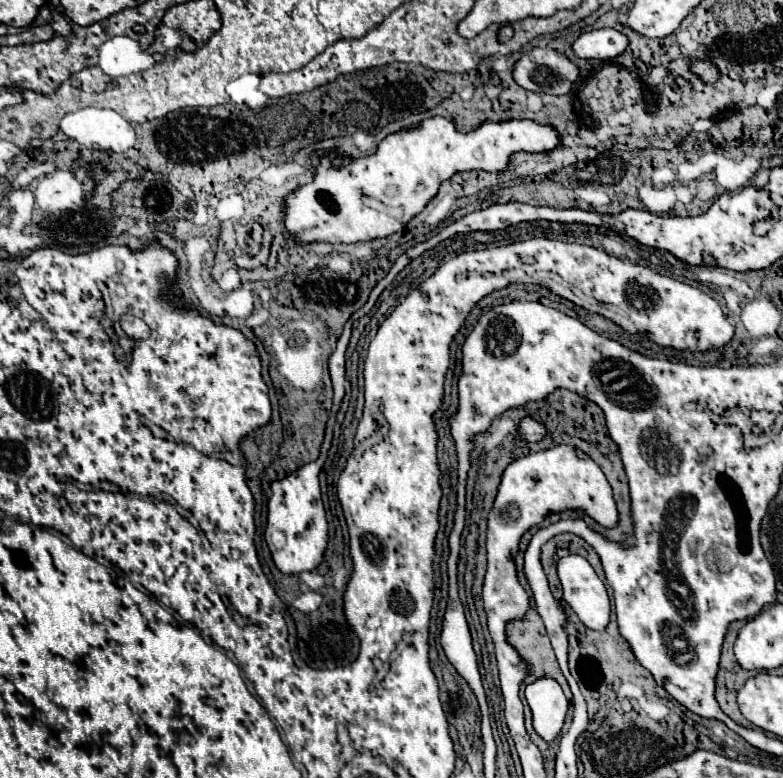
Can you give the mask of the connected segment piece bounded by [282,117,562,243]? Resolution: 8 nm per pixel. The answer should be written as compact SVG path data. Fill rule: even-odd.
M430 117L414 129L386 135L370 157L344 157L332 147L318 157L312 183L286 195L284 231L296 243L358 243L388 237L402 231L454 173L504 171L514 153L548 153L560 145L560 131L554 125L532 119L482 121L472 131L462 133L452 119Z

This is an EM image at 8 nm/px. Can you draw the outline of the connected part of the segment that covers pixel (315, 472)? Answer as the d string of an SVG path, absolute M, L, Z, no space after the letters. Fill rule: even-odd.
M330 416L328 425L326 425L326 437L322 443L322 451L316 461L306 463L304 467L296 469L288 477L270 483L268 521L266 521L264 535L266 535L266 543L270 547L276 567L286 575L314 571L320 565L326 543L328 543L328 523L326 523L326 513L324 513L324 505L322 505L318 475L320 475L320 469L326 461L326 455L328 455L328 449L333 440L335 423L336 419L334 420Z

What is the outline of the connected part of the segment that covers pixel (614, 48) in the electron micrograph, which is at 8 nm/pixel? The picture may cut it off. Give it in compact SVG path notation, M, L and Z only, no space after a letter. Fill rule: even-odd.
M596 29L582 33L574 43L572 51L580 59L614 59L628 47L626 35L616 29Z

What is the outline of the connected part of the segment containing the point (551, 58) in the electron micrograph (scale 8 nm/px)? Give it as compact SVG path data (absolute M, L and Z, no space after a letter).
M534 47L514 63L514 81L536 93L562 95L568 93L578 77L578 69L556 51L548 47Z

